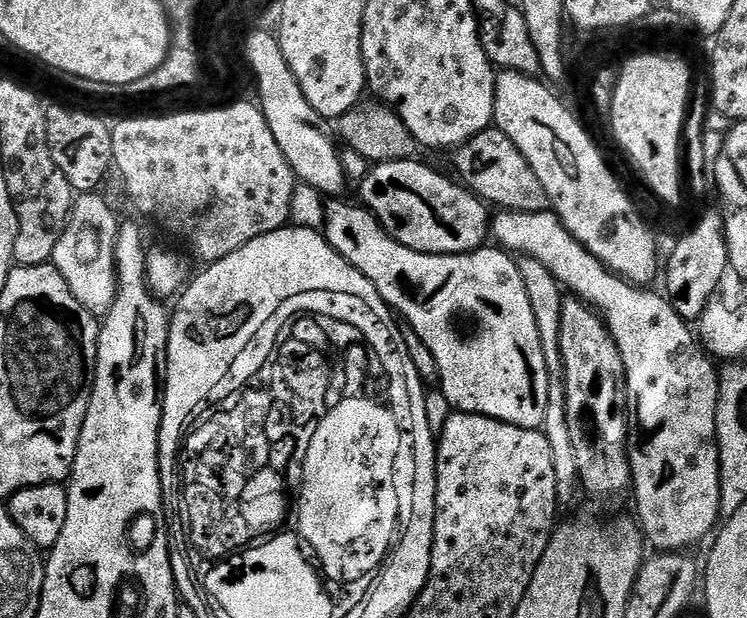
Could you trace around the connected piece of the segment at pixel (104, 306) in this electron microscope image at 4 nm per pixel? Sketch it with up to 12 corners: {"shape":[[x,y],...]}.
{"shape":[[77,195],[50,263],[94,314],[116,300],[118,219]]}

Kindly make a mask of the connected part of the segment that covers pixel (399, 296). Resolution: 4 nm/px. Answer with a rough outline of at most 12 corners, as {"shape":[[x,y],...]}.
{"shape":[[332,198],[324,239],[430,346],[453,409],[543,429],[516,260],[410,250]]}

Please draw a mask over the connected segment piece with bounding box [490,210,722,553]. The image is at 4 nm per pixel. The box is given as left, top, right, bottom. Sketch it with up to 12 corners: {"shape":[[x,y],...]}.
{"shape":[[551,210],[490,236],[595,308],[622,354],[643,539],[722,520],[722,376],[667,295],[629,284]]}

